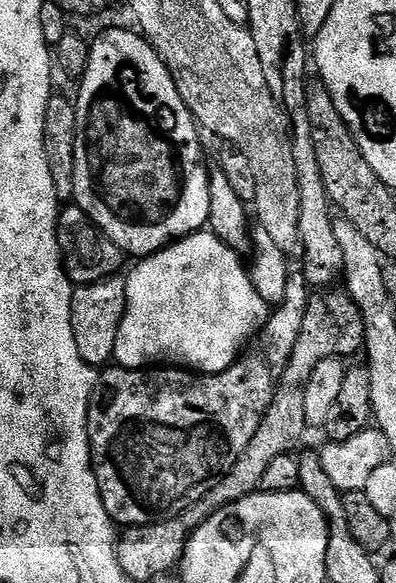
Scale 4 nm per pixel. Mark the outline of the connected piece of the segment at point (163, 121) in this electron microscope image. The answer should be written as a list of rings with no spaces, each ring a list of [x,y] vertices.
[[[109,30],[98,42],[94,41],[89,47],[89,63],[85,73],[79,79],[77,94],[75,93],[75,105],[77,107],[77,135],[75,136],[75,180],[73,181],[73,196],[75,205],[87,212],[107,237],[116,244],[126,255],[152,256],[158,250],[189,237],[206,229],[211,208],[211,188],[209,187],[210,167],[205,166],[205,150],[201,147],[202,131],[197,125],[197,119],[187,108],[183,96],[177,87],[177,80],[173,77],[169,66],[159,56],[157,49],[152,46],[144,34],[133,30]]]

